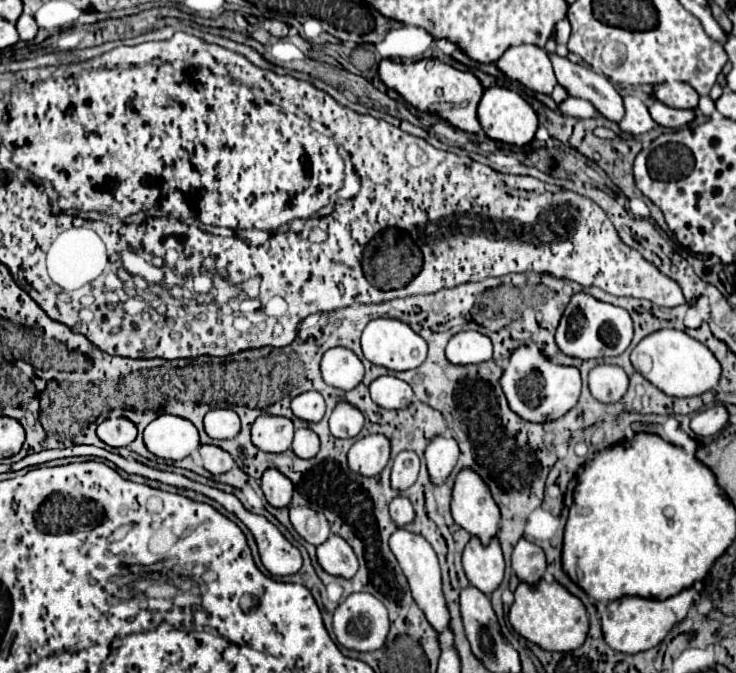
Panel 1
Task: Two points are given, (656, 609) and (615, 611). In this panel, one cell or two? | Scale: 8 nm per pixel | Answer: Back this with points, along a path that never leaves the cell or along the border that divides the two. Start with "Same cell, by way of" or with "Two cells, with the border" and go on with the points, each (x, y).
Same cell, by way of (634, 605)

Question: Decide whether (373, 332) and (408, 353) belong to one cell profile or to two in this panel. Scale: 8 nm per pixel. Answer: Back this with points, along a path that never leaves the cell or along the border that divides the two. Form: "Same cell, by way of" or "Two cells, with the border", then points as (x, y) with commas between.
Same cell, by way of (391, 342)

